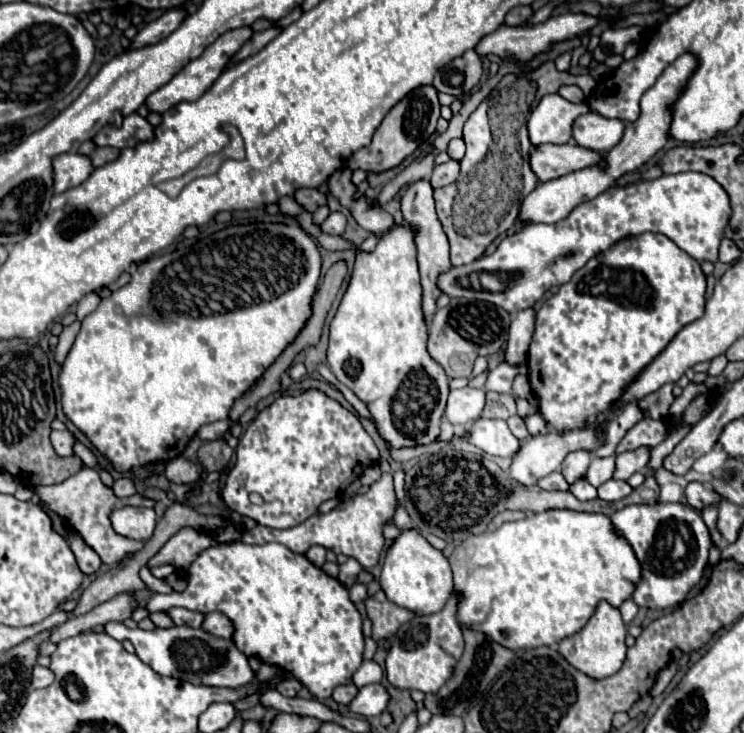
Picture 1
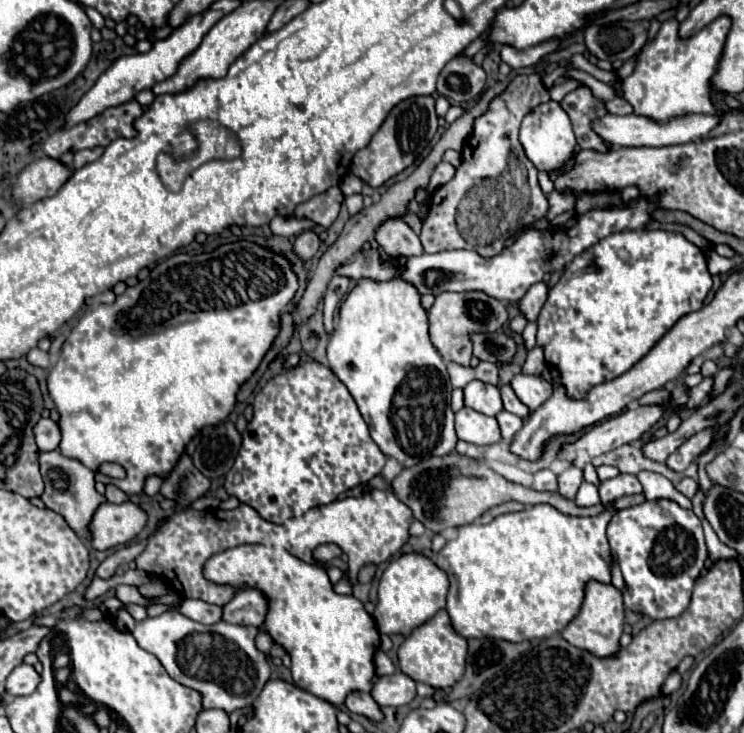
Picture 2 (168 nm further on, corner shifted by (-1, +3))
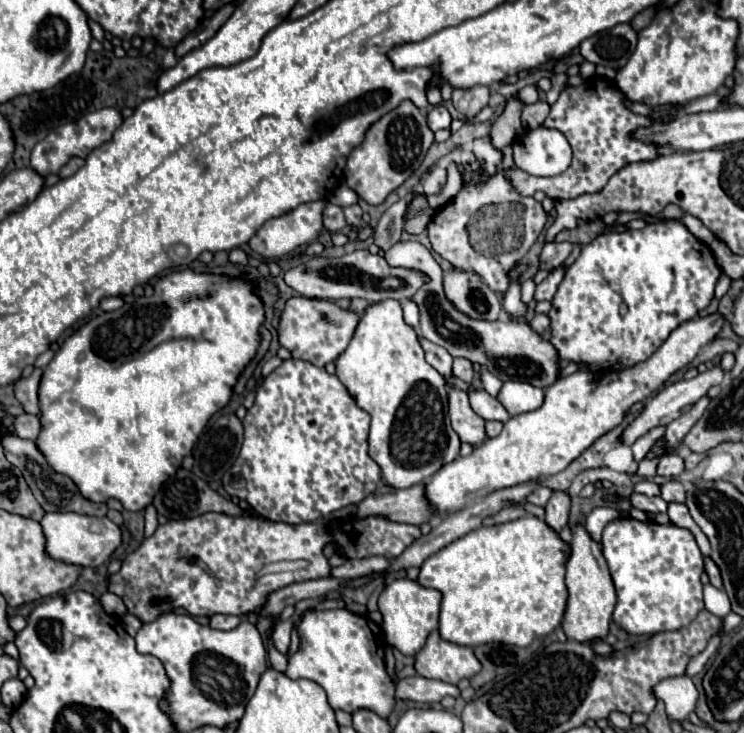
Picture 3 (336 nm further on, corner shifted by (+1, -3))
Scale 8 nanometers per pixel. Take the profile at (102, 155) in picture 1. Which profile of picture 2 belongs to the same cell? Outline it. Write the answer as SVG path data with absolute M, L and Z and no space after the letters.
M101 148L79 150L79 152L75 152L75 156L73 156L73 166L75 166L75 168L81 168L81 166L85 166L87 162L97 160L97 156L101 156Z

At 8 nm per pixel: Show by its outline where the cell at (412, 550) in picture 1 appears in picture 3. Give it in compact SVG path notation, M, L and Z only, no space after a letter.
M397 578L385 590L379 594L379 612L383 616L383 632L389 646L397 648L405 656L413 656L421 650L427 636L437 628L439 624L439 608L441 608L441 594L439 590L431 590L425 586L419 586L417 580L409 578Z

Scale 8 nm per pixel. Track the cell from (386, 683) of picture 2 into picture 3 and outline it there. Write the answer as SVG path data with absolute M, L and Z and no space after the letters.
M411 676L395 682L395 698L397 700L413 700L413 702L439 702L445 696L459 696L459 688L453 684L445 684L441 680L427 680L423 676Z

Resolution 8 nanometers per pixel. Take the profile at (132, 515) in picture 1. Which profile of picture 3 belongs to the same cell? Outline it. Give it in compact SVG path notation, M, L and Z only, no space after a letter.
M61 512L61 514L45 514L41 520L43 534L47 538L47 554L61 562L71 562L81 568L85 566L101 566L111 558L111 554L119 548L123 540L121 526L111 522L107 516L83 516L73 512Z

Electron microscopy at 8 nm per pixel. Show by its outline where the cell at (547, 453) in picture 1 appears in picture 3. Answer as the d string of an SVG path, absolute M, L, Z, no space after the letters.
M717 366L717 368L713 368L713 370L707 370L707 372L703 372L703 374L697 374L693 380L679 380L679 382L669 384L669 386L665 386L663 390L655 392L655 394L649 398L649 402L645 402L643 412L641 412L629 426L625 426L625 430L623 430L623 434L621 434L621 442L627 444L627 446L633 446L635 440L641 438L641 436L645 436L651 428L655 428L655 426L667 426L669 422L673 422L673 420L679 418L681 414L689 412L691 406L693 406L701 396L705 396L711 386L721 384L721 380L723 380L723 370Z

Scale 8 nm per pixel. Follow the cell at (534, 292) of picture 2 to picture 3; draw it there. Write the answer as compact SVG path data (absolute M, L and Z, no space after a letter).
M555 268L555 270L535 288L535 300L537 300L537 302L541 302L541 300L551 300L553 294L557 292L557 286L559 286L561 280L563 280L563 274L565 274L563 268Z

